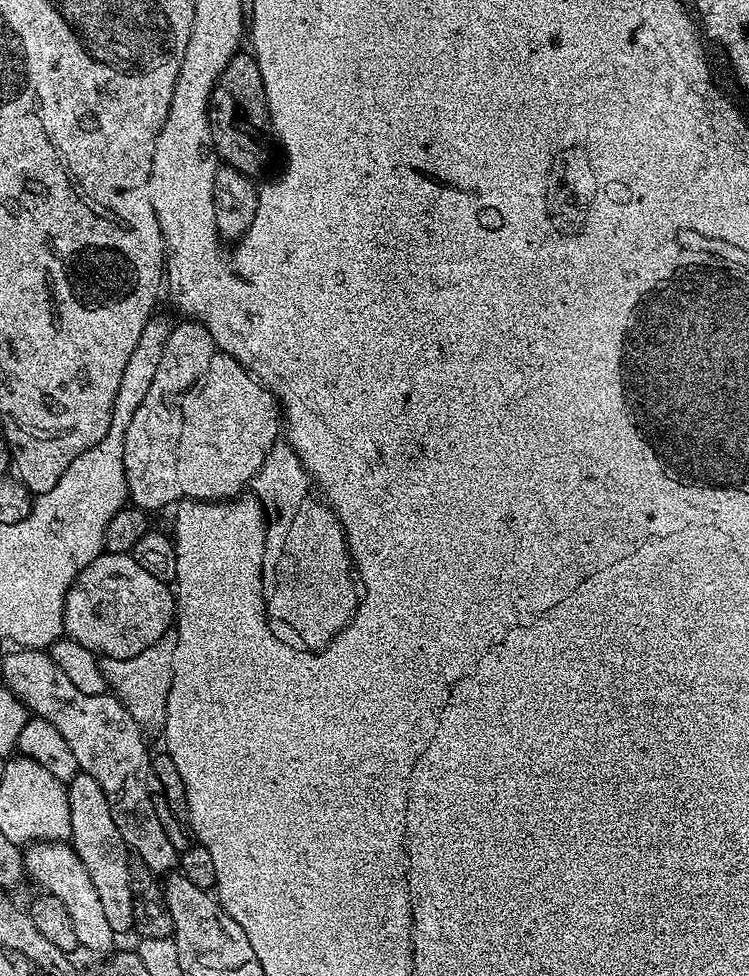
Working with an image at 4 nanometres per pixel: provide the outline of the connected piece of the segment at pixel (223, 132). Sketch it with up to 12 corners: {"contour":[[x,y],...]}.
{"contour":[[237,52],[208,95],[206,126],[227,167],[253,178],[274,129],[262,70]]}

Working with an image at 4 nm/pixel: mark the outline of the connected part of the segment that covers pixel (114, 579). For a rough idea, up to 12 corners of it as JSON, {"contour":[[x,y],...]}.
{"contour":[[104,551],[67,592],[65,635],[145,655],[175,595],[131,553]]}

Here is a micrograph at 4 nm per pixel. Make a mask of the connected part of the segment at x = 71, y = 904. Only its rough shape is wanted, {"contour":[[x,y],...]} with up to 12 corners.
{"contour":[[71,843],[23,849],[29,881],[58,898],[83,951],[118,933]]}

